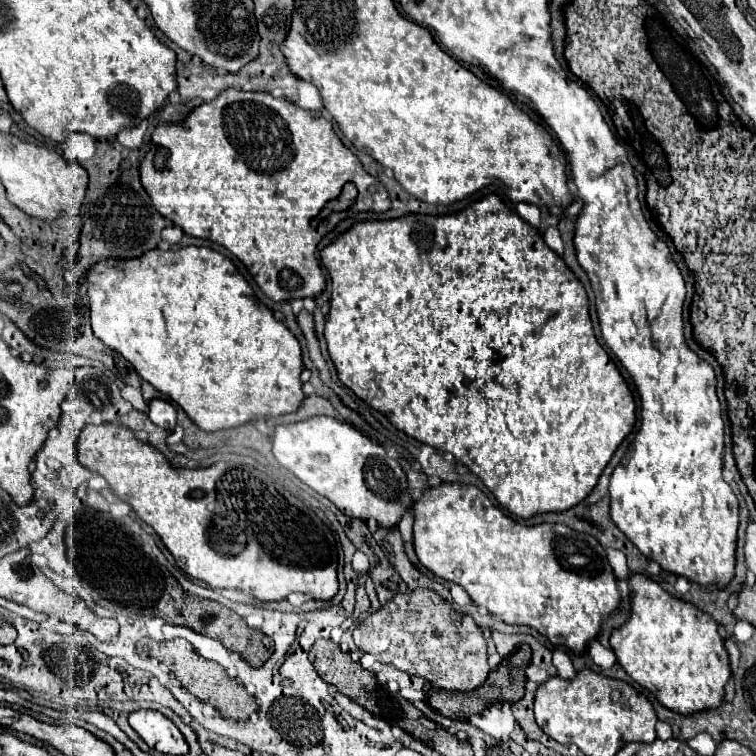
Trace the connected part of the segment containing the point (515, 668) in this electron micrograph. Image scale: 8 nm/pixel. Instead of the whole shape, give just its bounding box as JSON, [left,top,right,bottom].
[429,645,531,721]

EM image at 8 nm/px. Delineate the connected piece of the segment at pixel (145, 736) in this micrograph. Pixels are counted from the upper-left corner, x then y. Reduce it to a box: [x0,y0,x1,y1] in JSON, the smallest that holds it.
[129,711,189,755]

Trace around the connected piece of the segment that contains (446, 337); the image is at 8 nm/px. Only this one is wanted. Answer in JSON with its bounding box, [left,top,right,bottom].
[321,195,637,519]

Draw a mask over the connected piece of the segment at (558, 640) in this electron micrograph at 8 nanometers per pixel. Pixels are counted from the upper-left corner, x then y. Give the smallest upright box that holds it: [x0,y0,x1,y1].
[413,483,621,655]

